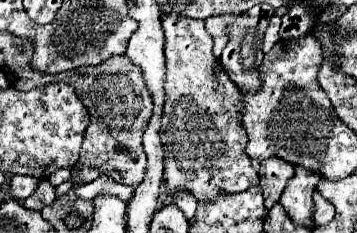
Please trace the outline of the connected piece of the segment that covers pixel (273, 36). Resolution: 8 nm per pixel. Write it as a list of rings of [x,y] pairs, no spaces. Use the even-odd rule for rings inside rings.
[[[273,16],[271,24],[265,32],[265,42],[263,42],[263,52],[269,52],[277,42],[279,42],[279,28],[281,28],[281,18]]]

